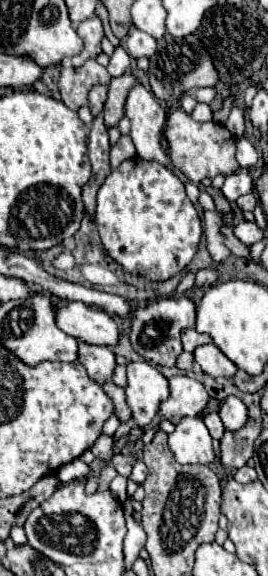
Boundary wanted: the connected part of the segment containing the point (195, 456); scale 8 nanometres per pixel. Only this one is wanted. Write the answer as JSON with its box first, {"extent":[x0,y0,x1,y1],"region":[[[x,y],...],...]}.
{"extent":[169,416,215,464],"region":[[[199,416],[183,418],[169,436],[169,448],[179,464],[211,464],[215,460],[211,436]]]}

